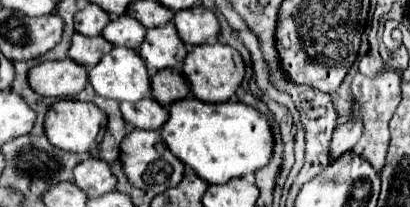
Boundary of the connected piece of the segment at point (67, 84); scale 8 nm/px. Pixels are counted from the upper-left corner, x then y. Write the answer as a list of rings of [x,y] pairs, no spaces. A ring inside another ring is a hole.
[[[72,59],[42,61],[28,71],[28,83],[40,97],[70,97],[88,83],[88,71]]]

